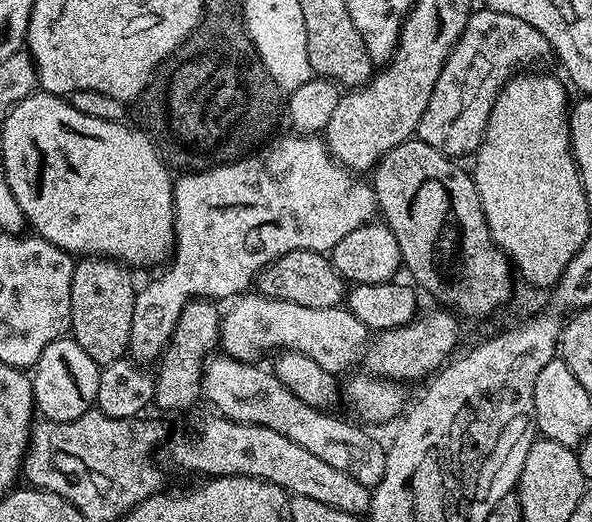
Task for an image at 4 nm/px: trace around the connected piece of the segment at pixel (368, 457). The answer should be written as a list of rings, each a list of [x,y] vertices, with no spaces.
[[[225,353],[207,358],[206,365],[202,368],[205,402],[210,402],[214,406],[211,408],[217,414],[237,423],[251,423],[276,429],[276,433],[284,433],[288,441],[296,441],[296,445],[308,449],[308,453],[316,453],[316,457],[332,465],[332,469],[348,473],[348,477],[360,481],[360,485],[371,489],[377,487],[384,477],[387,448],[381,447],[366,432],[369,430],[363,429],[357,422],[345,423],[344,420],[330,415],[334,413],[304,405],[304,401],[300,401],[296,393],[292,393],[280,382],[273,370],[266,368],[265,371],[258,366],[262,365],[254,361],[232,359]]]

